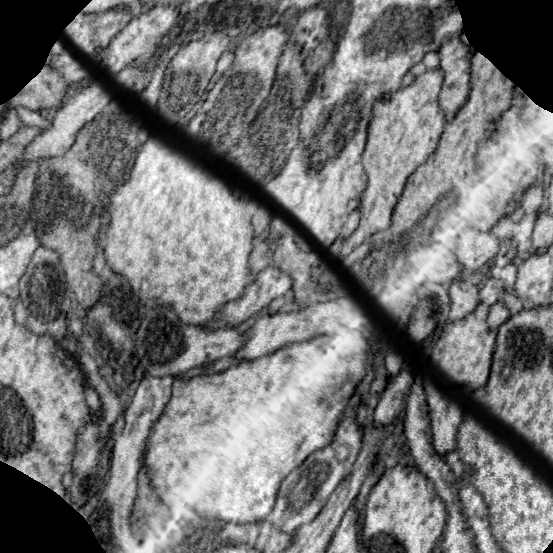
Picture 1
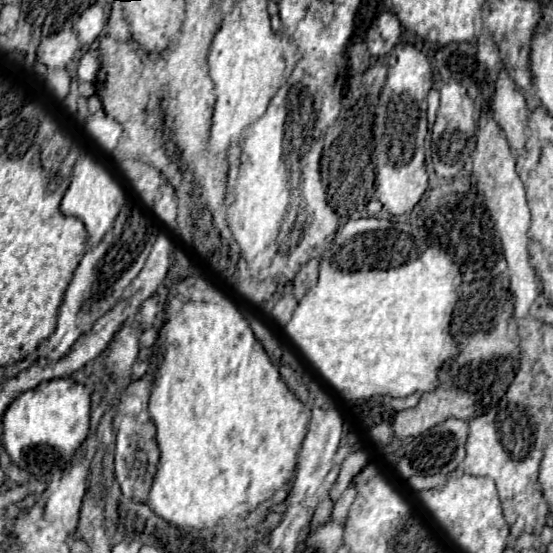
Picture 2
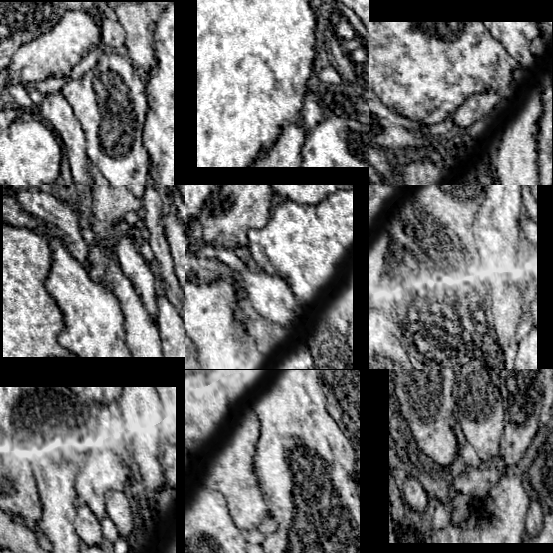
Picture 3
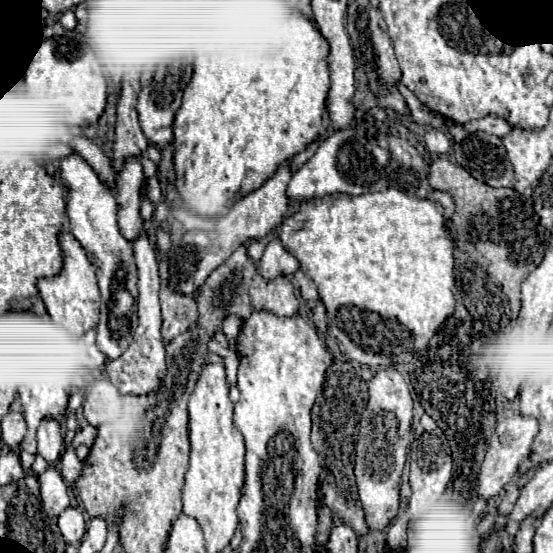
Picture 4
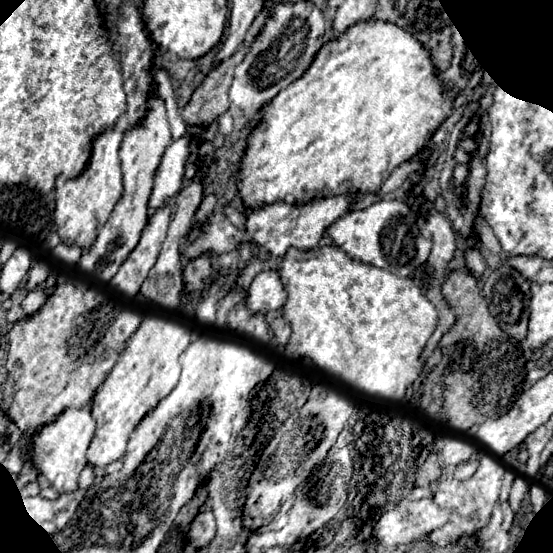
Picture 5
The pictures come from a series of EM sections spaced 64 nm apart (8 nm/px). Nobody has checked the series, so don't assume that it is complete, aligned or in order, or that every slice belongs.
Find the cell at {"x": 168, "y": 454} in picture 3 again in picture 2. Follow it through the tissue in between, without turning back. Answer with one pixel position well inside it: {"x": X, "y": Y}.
{"x": 104, "y": 133}

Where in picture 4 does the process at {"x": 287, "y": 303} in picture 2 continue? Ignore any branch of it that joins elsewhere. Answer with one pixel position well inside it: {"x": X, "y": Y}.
{"x": 309, "y": 291}

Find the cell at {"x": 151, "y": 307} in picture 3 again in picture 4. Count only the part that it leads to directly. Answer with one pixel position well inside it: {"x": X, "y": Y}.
{"x": 128, "y": 194}

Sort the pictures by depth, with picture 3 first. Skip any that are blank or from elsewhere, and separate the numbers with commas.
3, 5, 4, 1, 2

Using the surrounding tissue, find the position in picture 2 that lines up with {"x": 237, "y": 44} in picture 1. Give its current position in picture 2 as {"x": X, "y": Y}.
{"x": 434, "y": 80}

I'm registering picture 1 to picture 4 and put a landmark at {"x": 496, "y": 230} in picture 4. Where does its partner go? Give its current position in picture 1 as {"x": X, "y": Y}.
{"x": 73, "y": 208}

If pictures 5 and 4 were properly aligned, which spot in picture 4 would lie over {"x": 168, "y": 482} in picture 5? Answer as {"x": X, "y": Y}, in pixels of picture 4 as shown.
{"x": 289, "y": 521}

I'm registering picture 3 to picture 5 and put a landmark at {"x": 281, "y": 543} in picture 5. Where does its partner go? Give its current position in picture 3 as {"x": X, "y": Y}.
{"x": 480, "y": 459}

